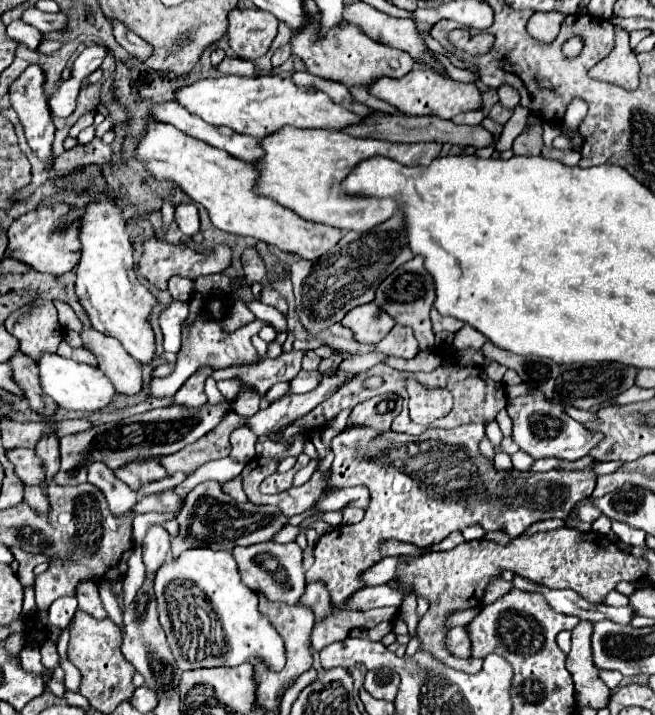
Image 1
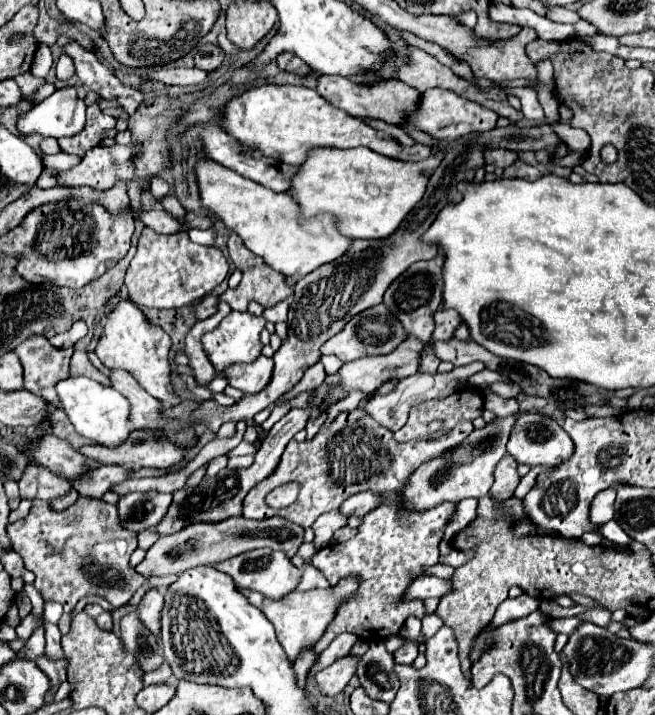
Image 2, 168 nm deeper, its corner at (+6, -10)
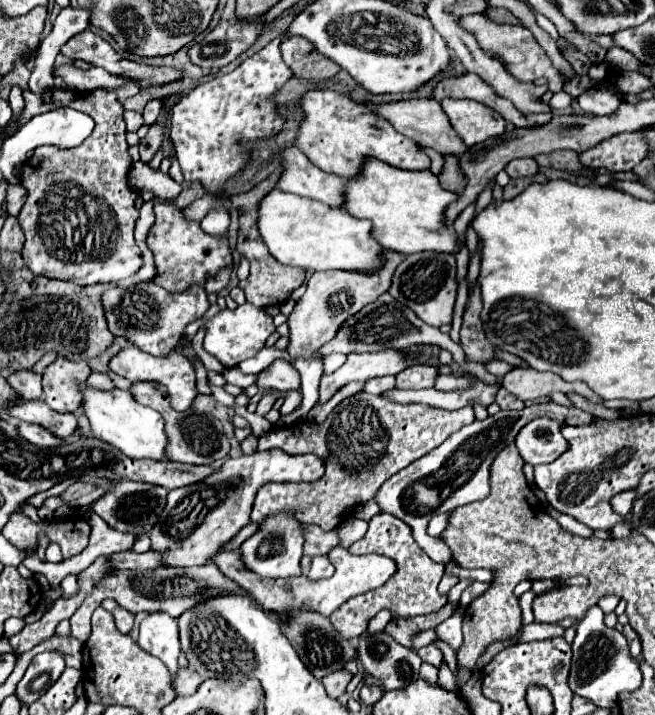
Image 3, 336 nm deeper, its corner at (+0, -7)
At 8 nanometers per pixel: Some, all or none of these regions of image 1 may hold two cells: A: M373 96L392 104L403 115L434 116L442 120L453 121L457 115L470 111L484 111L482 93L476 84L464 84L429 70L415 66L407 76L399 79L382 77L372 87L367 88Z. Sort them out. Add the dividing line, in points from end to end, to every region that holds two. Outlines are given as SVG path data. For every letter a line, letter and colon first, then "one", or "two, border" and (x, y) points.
A: one

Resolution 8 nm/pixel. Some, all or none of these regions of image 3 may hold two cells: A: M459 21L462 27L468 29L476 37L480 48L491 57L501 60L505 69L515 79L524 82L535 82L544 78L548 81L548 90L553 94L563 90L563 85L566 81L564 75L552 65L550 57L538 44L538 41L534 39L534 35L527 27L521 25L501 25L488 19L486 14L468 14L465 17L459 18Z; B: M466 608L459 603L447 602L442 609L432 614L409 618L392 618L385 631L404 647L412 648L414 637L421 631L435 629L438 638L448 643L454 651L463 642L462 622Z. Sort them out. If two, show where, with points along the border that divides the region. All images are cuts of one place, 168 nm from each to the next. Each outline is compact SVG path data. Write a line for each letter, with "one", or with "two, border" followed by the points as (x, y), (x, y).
A: one
B: two, border (458, 604), (454, 611), (434, 628)

